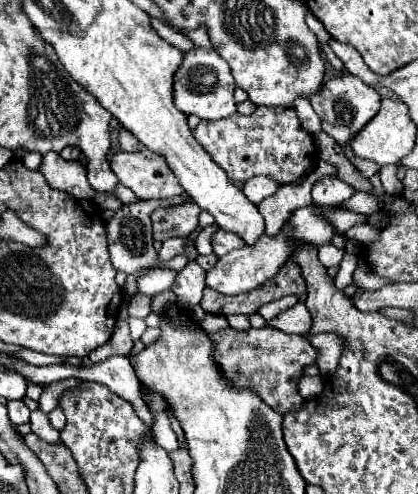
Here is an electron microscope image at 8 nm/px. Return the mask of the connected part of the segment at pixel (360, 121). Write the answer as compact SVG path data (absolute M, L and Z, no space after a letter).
M342 75L322 85L322 93L312 97L312 107L322 119L322 131L336 139L340 147L350 147L354 137L362 131L362 127L380 111L380 95L362 79L354 75Z

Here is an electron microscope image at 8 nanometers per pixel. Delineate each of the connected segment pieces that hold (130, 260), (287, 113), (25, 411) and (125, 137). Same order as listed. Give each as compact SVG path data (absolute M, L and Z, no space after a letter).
M136 201L130 205L122 205L112 219L106 219L106 235L108 235L108 251L110 251L110 261L118 271L124 273L134 273L138 269L156 265L156 251L152 247L152 231L150 231L150 213L156 211L158 207L172 205L170 201Z
M256 107L256 111L248 117L234 113L222 121L200 121L192 133L194 133L194 139L212 157L212 161L226 171L230 181L246 183L254 175L264 175L264 177L274 179L278 185L288 185L288 183L298 181L312 167L312 163L316 159L312 139L300 127L300 121L292 107Z
M8 401L8 417L12 425L28 423L30 421L30 409L22 401Z
M124 127L120 129L120 149L122 151L142 151L144 147L142 147L142 143L130 133L130 131L126 131Z

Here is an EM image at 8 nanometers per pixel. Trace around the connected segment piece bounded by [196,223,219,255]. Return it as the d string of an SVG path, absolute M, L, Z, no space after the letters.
M216 223L204 227L196 238L196 249L200 255L210 255L212 253L211 237L219 229Z

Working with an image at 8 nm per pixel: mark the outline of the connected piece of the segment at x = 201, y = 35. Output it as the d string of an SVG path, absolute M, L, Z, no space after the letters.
M201 27L192 31L182 31L184 35L188 36L194 44L199 47L203 47L206 49L213 49L213 45L211 44L206 29Z

